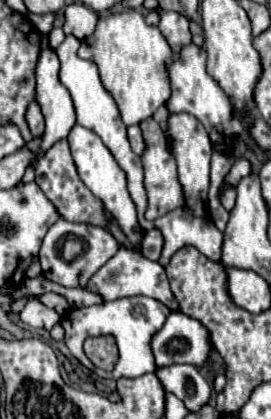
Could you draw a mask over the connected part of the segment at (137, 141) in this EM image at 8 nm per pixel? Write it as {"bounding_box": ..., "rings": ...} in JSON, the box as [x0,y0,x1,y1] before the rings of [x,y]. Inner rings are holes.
{"bounding_box":[127,125,145,155],"rings":[[[131,125],[127,129],[127,135],[129,135],[129,143],[131,143],[131,149],[141,155],[143,149],[145,149],[145,143],[143,143],[143,137],[141,137],[141,129],[137,125]]]}

